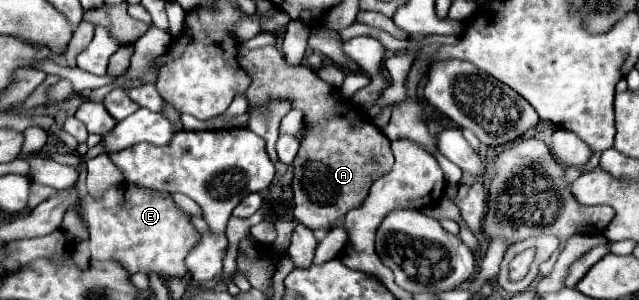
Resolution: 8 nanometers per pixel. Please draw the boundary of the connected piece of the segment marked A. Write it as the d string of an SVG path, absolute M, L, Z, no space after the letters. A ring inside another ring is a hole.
M238 47L240 65L252 75L252 85L246 91L248 105L266 105L274 99L292 103L292 109L304 113L304 125L310 129L310 113L320 113L312 123L310 135L300 143L294 159L294 217L310 229L330 227L338 223L350 209L362 205L368 197L374 179L386 175L394 165L390 141L370 121L358 117L358 111L342 103L336 87L330 87L306 65L290 65L284 55L274 47L246 49ZM334 91L334 93L332 93Z

